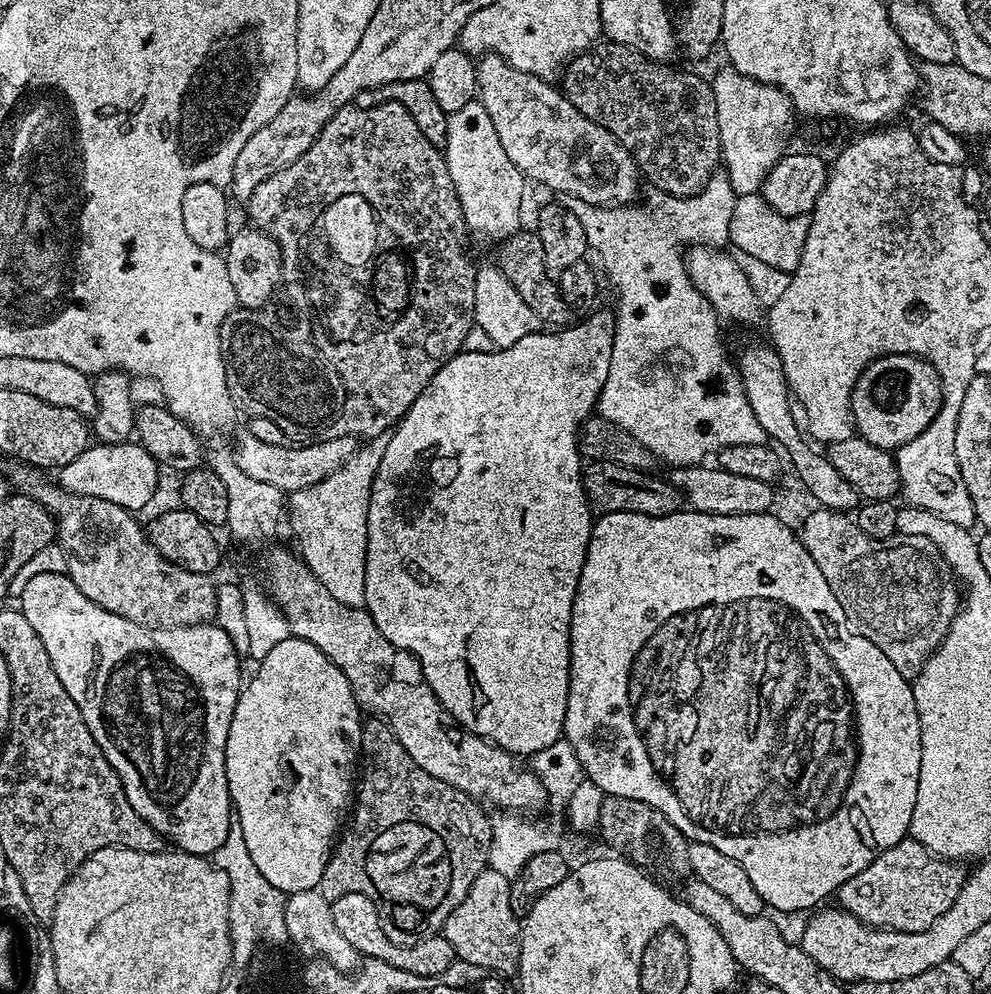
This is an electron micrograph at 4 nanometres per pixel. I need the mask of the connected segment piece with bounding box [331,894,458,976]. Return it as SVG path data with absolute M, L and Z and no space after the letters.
M342 894L342 898L331 901L331 905L334 926L338 926L342 938L346 938L346 942L350 942L350 946L354 946L354 950L360 953L361 957L381 960L398 970L406 970L419 976L442 974L450 970L450 966L458 959L454 946L450 946L450 942L442 934L428 936L414 944L395 944L390 938L386 938L376 913L376 903L366 898L366 894Z

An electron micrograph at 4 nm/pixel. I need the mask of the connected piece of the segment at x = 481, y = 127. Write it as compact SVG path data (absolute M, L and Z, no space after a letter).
M479 99L472 100L466 106L462 106L462 110L454 110L448 113L448 125L446 126L446 142L442 145L444 161L450 170L450 182L454 182L454 190L458 194L458 202L462 206L462 214L464 215L465 225L469 229L472 228L480 236L485 236L488 240L496 240L495 242L503 242L514 233L521 231L520 224L520 207L524 204L524 184L526 185L525 176L520 173L518 166L514 166L514 162L510 162L510 158L506 158L506 150L502 150L502 142L498 142L498 130L494 130L494 122L490 122L490 114L486 114L486 106L482 106Z

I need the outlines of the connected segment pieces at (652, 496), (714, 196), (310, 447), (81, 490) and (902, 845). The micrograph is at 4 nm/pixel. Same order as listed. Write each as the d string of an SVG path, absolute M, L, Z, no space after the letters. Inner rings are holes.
M597 460L589 463L582 472L584 493L593 513L605 516L615 512L633 512L647 516L669 516L671 512L681 511L682 497L674 485L667 479L659 480L648 472L639 472L636 468L623 468L614 462Z
M716 172L705 184L704 189L696 195L688 197L674 197L669 194L659 192L652 193L650 198L651 206L631 205L599 205L574 198L573 196L563 197L562 202L568 209L572 210L578 217L578 222L585 231L589 249L595 253L600 252L604 259L604 268L608 271L608 276L612 279L612 284L616 287L616 333L614 334L614 346L612 347L612 357L610 358L610 374L606 374L606 382L600 391L600 397L596 399L595 411L606 422L614 422L614 426L622 426L622 430L627 430L646 446L661 461L664 460L668 466L696 466L717 452L721 452L726 446L754 446L755 444L765 443L766 435L762 430L762 425L754 416L750 402L747 400L746 390L740 371L732 360L728 361L728 356L724 353L724 344L720 341L720 327L722 327L719 316L709 300L690 282L689 274L685 270L684 253L685 246L693 247L725 247L729 243L729 230L731 215L734 214L734 202L737 194L730 186L729 178L725 173Z
M240 430L236 436L234 455L244 474L250 474L250 478L258 478L258 482L267 482L269 486L278 486L282 493L291 494L306 490L306 486L314 486L314 482L322 482L322 478L334 474L334 470L338 470L356 453L357 437L329 435L327 439L300 442L297 443L300 444L297 448L287 448L287 443L261 442L254 438L254 434ZM316 442L317 444L312 444Z
M139 442L127 444L93 443L85 452L78 454L74 462L58 469L58 483L70 494L102 498L114 502L119 508L137 510L144 508L156 492L162 469L156 459Z
M905 838L890 846L866 870L854 874L835 892L839 907L858 918L869 929L893 928L899 932L926 930L958 898L966 872L959 863L941 860L926 851L917 840Z

